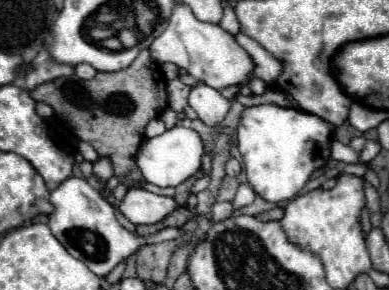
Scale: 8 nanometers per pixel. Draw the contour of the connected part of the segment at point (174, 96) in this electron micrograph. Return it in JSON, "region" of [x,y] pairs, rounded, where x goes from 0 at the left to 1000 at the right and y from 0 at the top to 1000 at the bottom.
{"region":[[[460,269],[429,283],[429,324],[434,324],[434,366],[440,366],[440,379],[450,379],[450,386],[476,386],[481,407],[501,414],[506,393],[501,393],[501,379],[496,379],[496,372],[486,366],[486,352],[481,352],[486,317],[491,317],[491,297],[476,297]]]}

